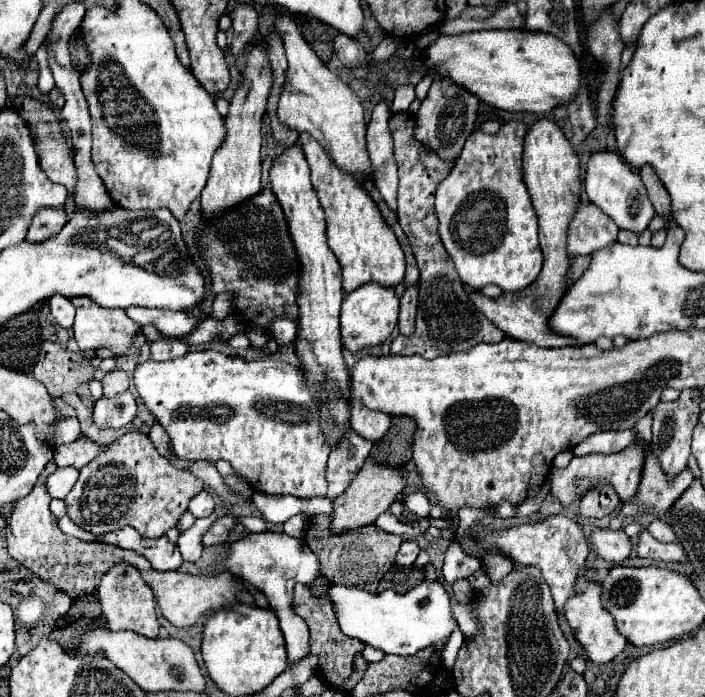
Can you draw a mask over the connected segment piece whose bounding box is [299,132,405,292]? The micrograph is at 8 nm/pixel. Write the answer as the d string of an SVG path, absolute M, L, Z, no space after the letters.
M307 132L299 134L305 158L311 166L313 190L319 196L327 220L327 242L343 268L343 290L351 292L367 282L397 286L405 276L405 256L395 232L385 224L377 204L363 186L347 176L325 152L325 148Z

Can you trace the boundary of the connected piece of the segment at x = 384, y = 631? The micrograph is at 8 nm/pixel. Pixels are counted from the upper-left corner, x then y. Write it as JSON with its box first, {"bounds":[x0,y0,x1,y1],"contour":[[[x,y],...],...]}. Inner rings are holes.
{"bounds":[327,580,459,656],"contour":[[[423,580],[407,594],[397,594],[395,590],[369,594],[359,588],[331,586],[327,598],[335,602],[339,626],[347,636],[359,638],[385,654],[411,656],[421,648],[447,642],[459,626],[453,616],[453,598],[439,580]]]}

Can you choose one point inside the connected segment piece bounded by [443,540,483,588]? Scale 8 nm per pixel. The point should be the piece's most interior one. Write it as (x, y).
(457, 564)

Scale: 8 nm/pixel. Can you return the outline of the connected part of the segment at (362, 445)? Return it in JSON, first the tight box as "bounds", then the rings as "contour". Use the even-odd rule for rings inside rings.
{"bounds":[327,428,373,500],"contour":[[[351,428],[343,432],[339,438],[339,444],[331,450],[329,462],[327,462],[327,498],[333,500],[345,492],[345,488],[351,484],[359,468],[363,466],[365,458],[371,452],[373,442],[361,438]]]}

